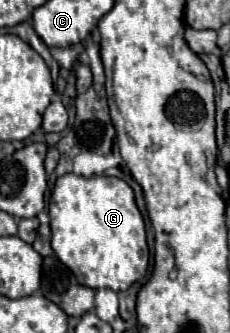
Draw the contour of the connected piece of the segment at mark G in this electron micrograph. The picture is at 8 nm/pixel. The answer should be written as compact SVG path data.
M67 173L55 181L49 199L49 219L51 219L51 245L55 255L65 263L79 279L81 285L101 289L113 287L113 291L125 291L131 283L143 279L149 265L149 247L145 237L143 217L135 205L133 189L119 177L79 177Z

